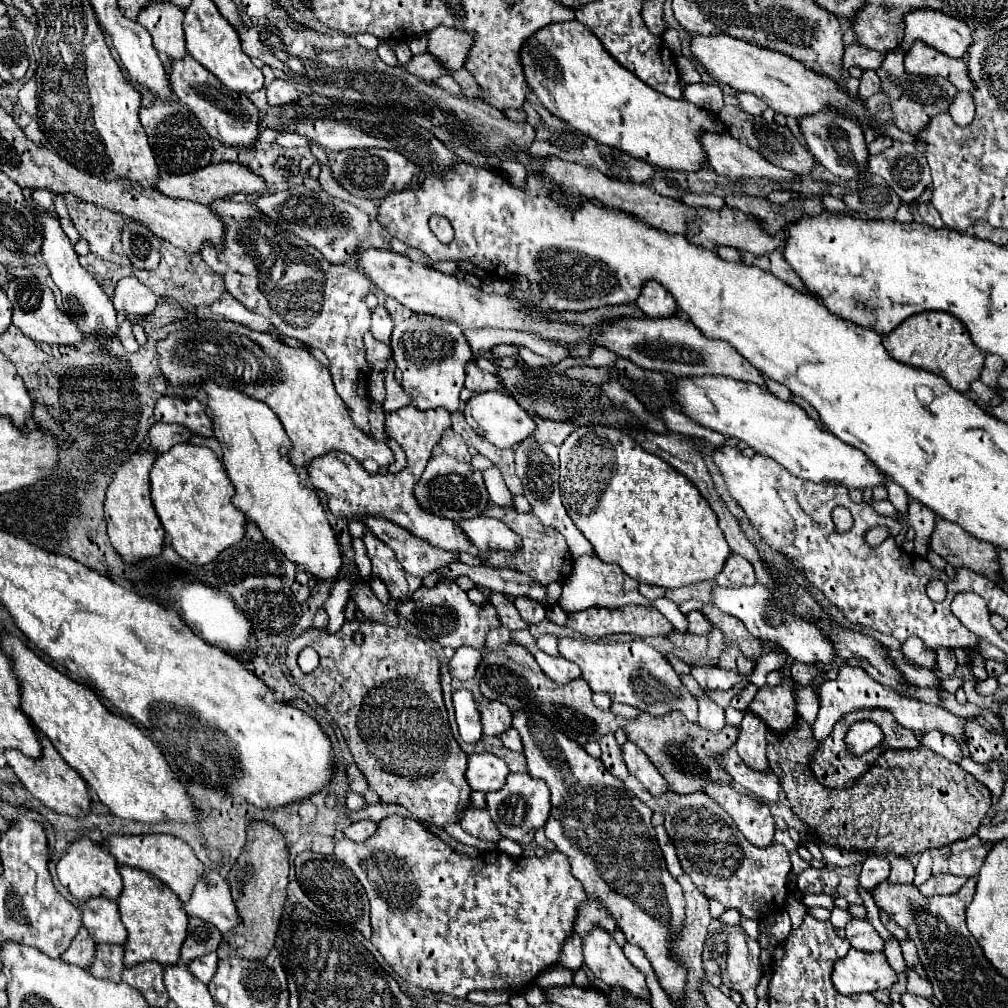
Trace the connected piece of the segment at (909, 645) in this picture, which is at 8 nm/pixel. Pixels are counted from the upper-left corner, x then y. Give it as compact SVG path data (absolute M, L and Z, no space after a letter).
M918 637L906 639L906 641L902 643L902 653L904 653L904 657L906 657L908 661L912 661L912 663L918 665L918 667L928 667L928 669L932 669L934 663L936 663L936 651L928 649L928 647L922 643L922 639L918 639Z

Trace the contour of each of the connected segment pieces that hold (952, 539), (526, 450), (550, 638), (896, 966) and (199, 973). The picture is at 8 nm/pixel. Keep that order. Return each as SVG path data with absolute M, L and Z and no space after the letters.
M938 519L936 529L930 537L930 545L934 541L934 553L946 559L952 567L968 567L972 571L978 571L986 575L988 579L994 579L994 555L996 547L976 539L974 535L966 533L958 523Z
M534 437L526 439L526 443L520 443L516 449L516 473L522 479L522 487L524 487L524 497L528 499L528 503L532 505L532 515L536 515L540 519L540 523L544 527L552 527L558 533L564 535L568 549L572 553L574 559L586 555L594 555L594 549L590 547L590 543L586 541L586 537L578 531L578 527L572 523L572 519L568 517L562 501L560 501L560 491L558 491L558 447L552 443L538 443Z
M542 635L538 637L538 647L550 655L558 653L558 643L556 643L556 635Z
M890 939L890 943L886 943L886 949L884 949L884 955L890 963L890 967L896 971L896 973L904 973L904 959L902 959L902 951L900 951L900 943L896 939Z
M208 953L208 955L202 957L202 959L194 959L194 961L186 963L186 967L190 969L190 973L192 973L196 979L200 979L202 983L208 983L208 981L214 977L214 973L216 973L216 963L218 963L216 953Z

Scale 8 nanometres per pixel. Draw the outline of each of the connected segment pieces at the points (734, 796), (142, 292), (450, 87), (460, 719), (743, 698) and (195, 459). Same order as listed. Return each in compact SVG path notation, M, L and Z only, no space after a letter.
M708 781L702 789L708 797L712 797L728 815L736 821L742 835L756 847L766 847L774 837L774 819L766 803L756 801L750 795L738 793L732 783Z
M126 277L118 281L112 303L116 313L124 313L126 317L140 317L154 311L158 297L136 277Z
M451 76L440 77L435 81L435 83L439 87L443 88L444 90L450 92L453 95L463 95L460 86L455 82L455 80Z
M458 689L452 693L454 711L456 711L456 725L460 731L462 741L474 745L482 737L482 725L480 725L480 713L476 709L474 697L466 689Z
M746 685L742 691L738 691L738 693L734 695L734 699L732 699L732 703L730 703L730 705L732 705L734 709L746 711L746 709L748 709L748 705L750 705L750 701L754 699L756 691L758 691L758 687L756 687L756 685Z
M178 443L170 451L160 453L150 471L150 485L152 485L152 503L162 521L162 527L170 539L174 551L184 557L192 565L204 565L218 557L220 551L236 545L244 535L246 517L234 507L234 487L226 475L222 461L216 453L208 447L194 447L188 443Z

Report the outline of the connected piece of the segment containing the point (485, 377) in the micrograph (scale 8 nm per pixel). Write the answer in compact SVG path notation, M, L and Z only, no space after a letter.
M474 361L466 363L466 387L476 395L482 391L504 391L498 377L482 371Z

